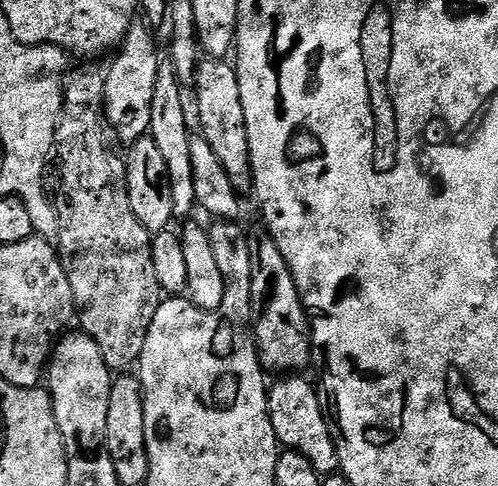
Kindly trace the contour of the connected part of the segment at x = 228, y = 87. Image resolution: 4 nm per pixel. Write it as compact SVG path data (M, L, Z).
M204 59L197 67L197 112L201 124L201 136L207 140L219 157L232 186L238 194L252 193L252 166L250 164L250 142L247 136L246 117L243 113L242 96L236 69L222 59Z

